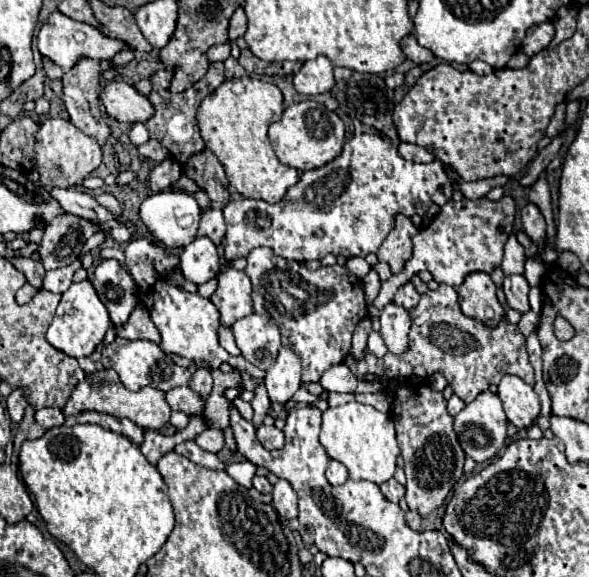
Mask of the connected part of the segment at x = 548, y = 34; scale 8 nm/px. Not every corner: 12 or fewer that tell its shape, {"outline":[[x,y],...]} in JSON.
{"outline":[[550,21],[532,27],[522,41],[528,57],[540,53],[554,37]]}

